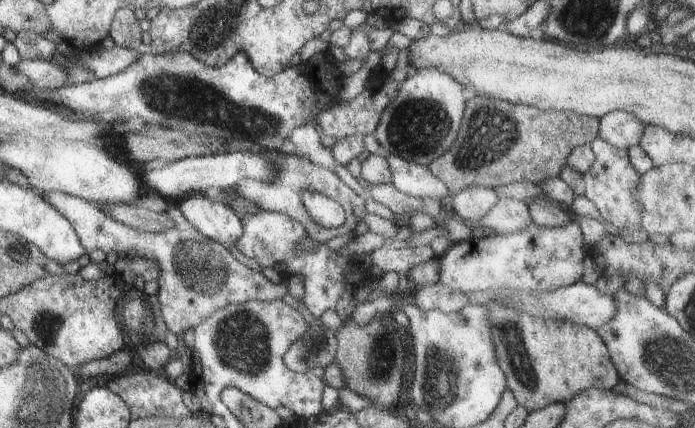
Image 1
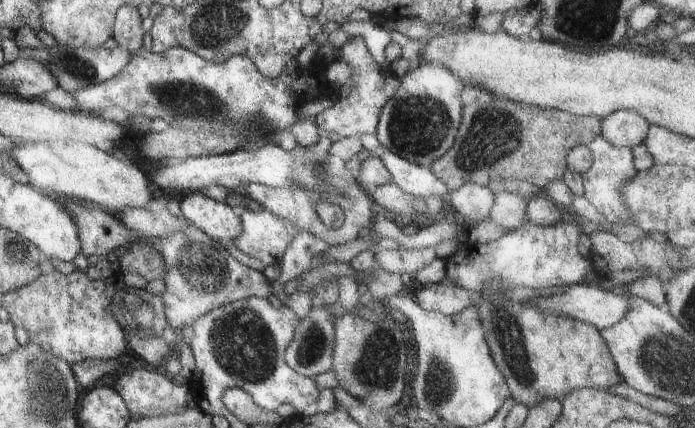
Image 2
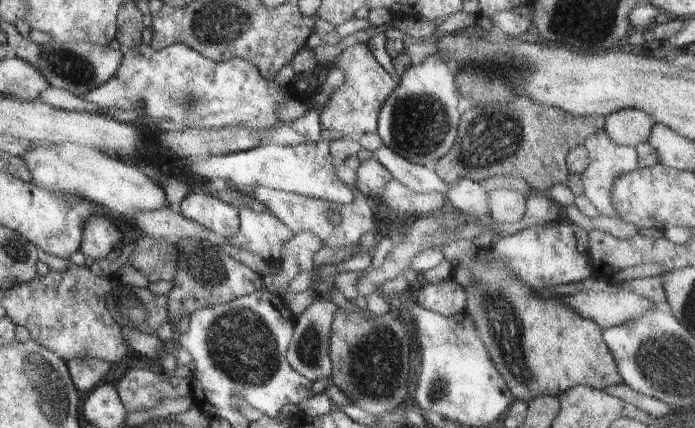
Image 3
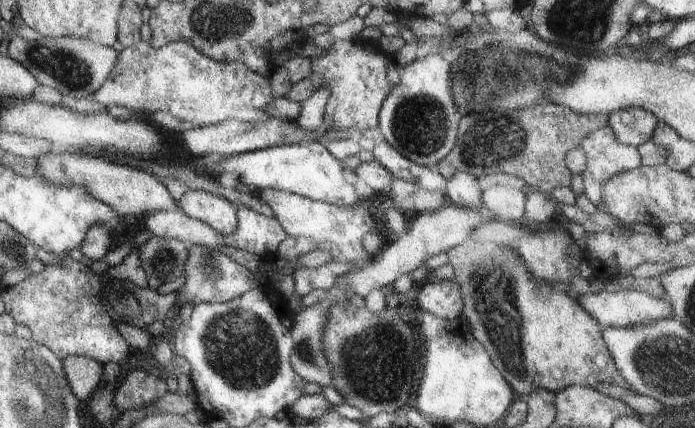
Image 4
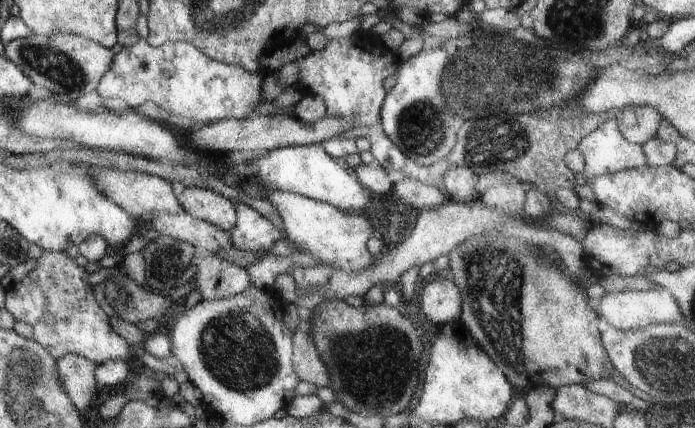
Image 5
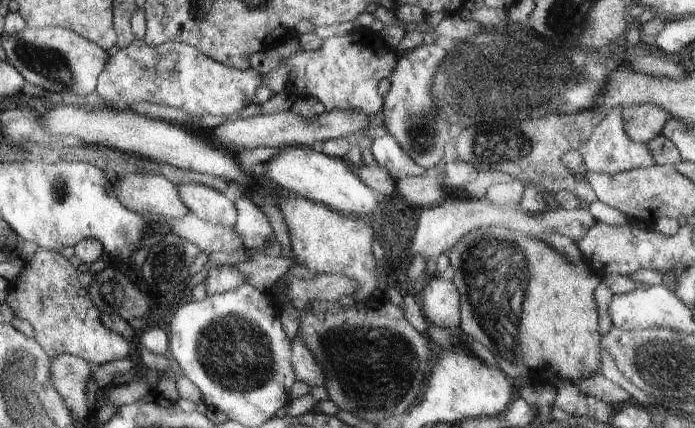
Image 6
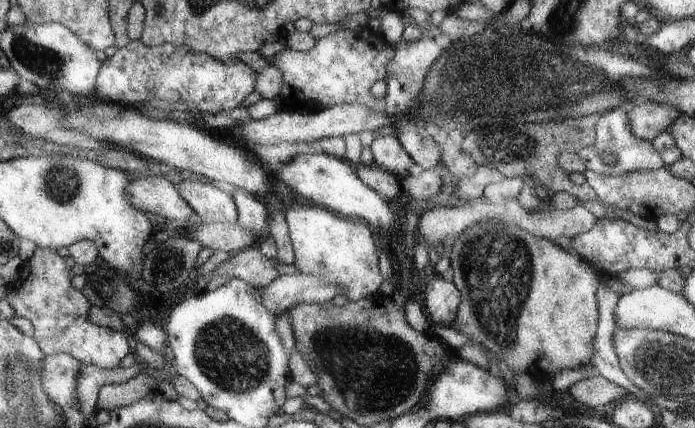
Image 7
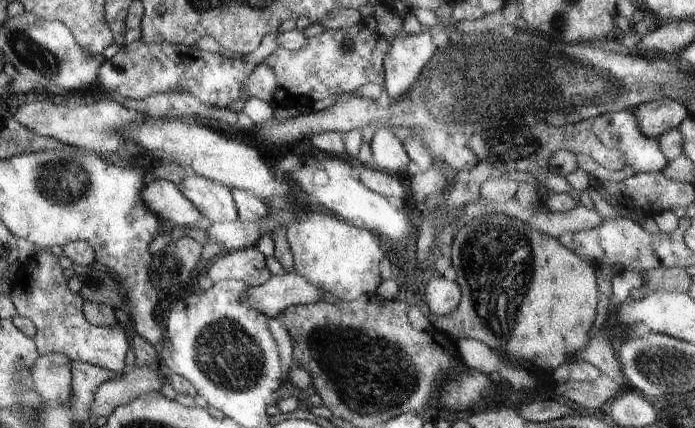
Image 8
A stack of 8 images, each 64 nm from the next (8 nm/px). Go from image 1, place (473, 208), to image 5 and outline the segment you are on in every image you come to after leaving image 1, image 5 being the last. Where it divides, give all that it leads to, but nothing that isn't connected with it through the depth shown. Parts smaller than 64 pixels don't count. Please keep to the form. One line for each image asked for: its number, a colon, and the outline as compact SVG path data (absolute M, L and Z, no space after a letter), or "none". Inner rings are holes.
2: M473 182L461 184L457 190L449 192L449 202L455 212L467 224L481 224L487 220L493 206L493 192L487 186L479 186Z
3: M461 178L451 184L445 192L445 198L455 210L461 210L465 216L471 216L473 222L489 220L489 206L487 206L487 192L469 178Z
4: M455 172L451 178L445 180L443 194L457 206L463 208L481 208L481 190L477 186L477 178L467 172Z
5: M449 166L445 170L445 176L441 178L441 188L447 194L447 198L453 198L457 202L471 202L477 198L473 188L477 178L479 176L471 168Z

